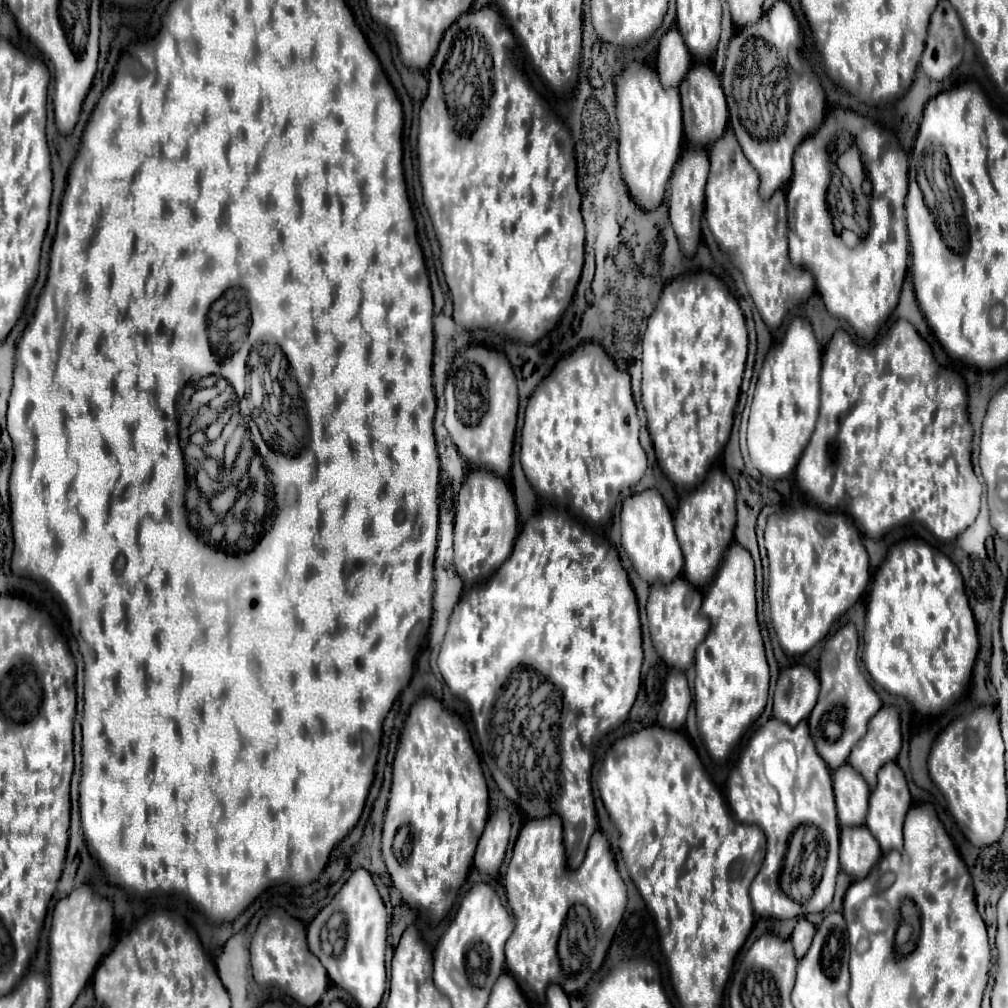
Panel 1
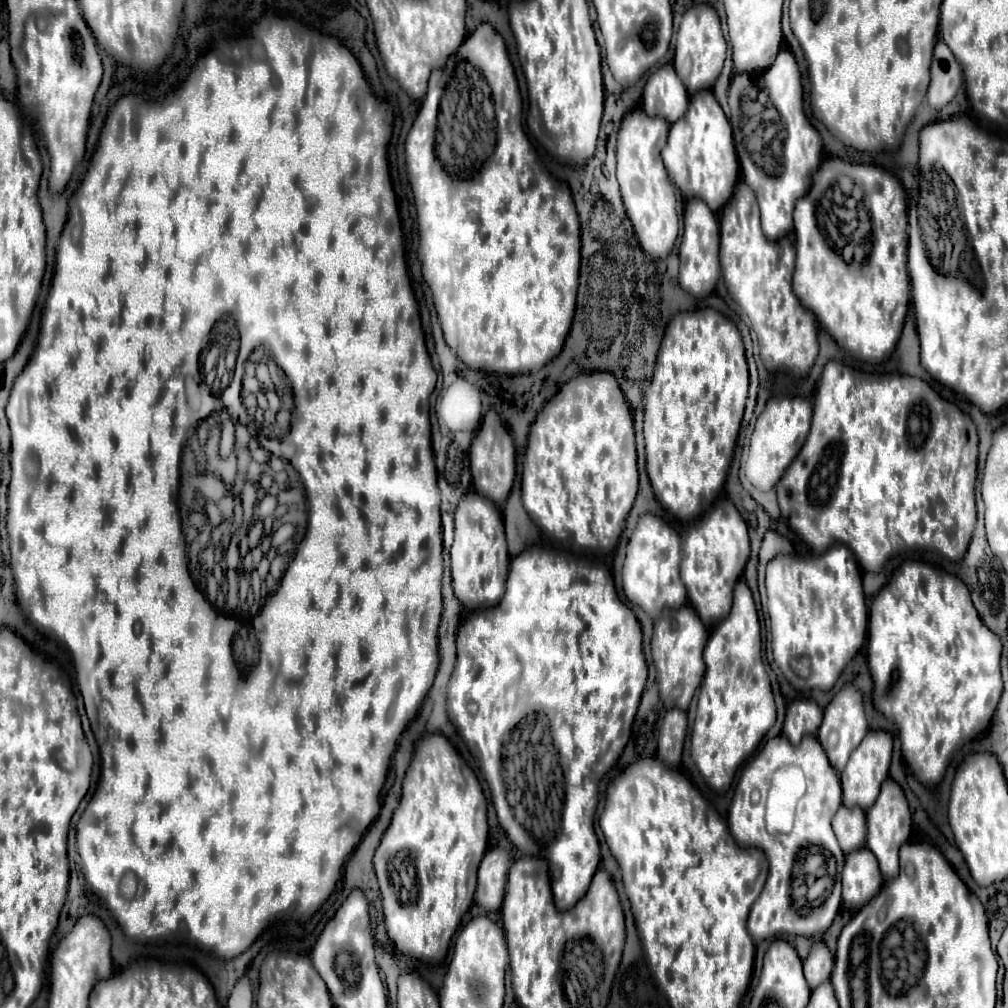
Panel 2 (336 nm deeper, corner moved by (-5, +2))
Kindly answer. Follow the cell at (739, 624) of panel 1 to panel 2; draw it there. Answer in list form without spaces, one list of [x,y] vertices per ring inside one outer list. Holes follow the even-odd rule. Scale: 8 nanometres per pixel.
[[[739,581],[735,585],[735,595],[733,595],[733,607],[731,613],[725,621],[717,625],[717,629],[711,633],[703,659],[707,665],[701,691],[699,691],[699,703],[697,703],[697,717],[691,733],[691,757],[703,775],[703,779],[717,791],[729,789],[735,777],[737,767],[757,749],[765,733],[773,727],[775,723],[775,701],[771,693],[771,683],[761,659],[761,627],[759,627],[759,617],[755,609],[753,595],[747,587],[747,583]]]

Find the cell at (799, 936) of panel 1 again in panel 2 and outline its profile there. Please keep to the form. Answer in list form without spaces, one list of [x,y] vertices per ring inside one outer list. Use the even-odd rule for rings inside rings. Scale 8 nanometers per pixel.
[[[817,941],[809,953],[809,957],[803,961],[803,971],[805,979],[811,989],[819,987],[821,983],[829,981],[833,969],[833,955],[829,953],[827,945],[823,941]]]

